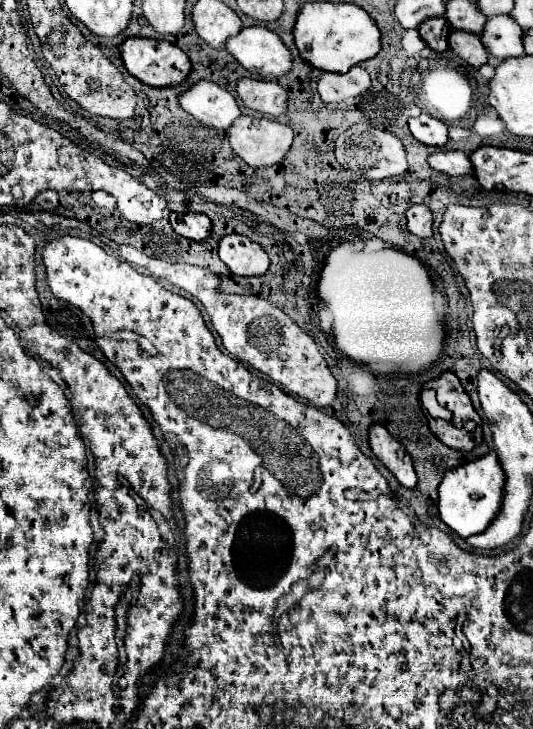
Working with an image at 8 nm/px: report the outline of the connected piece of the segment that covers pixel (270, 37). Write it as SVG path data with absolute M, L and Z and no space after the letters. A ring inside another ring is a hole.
M245 27L235 39L227 39L227 51L259 77L283 77L293 69L289 47L267 27Z

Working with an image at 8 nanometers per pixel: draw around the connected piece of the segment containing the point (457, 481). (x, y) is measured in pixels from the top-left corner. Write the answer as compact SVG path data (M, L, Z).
M495 451L487 453L485 457L463 463L449 471L449 475L439 485L439 515L441 519L463 539L483 533L499 515L503 493L505 493L505 471L501 467L499 455Z

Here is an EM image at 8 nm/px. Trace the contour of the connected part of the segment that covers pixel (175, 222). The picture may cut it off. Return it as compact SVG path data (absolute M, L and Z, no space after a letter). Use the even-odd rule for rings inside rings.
M171 213L171 227L181 237L191 241L205 241L211 235L211 219L201 213Z

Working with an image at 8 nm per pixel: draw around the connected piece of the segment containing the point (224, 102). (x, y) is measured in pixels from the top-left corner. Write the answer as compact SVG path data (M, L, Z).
M199 81L179 97L181 107L203 125L229 129L241 115L235 97L211 81Z

